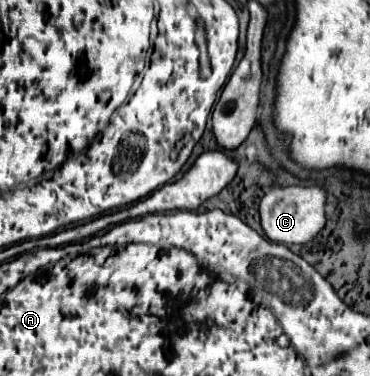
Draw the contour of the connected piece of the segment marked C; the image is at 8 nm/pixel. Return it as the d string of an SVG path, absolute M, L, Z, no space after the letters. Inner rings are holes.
M279 187L265 193L259 203L261 227L269 241L305 245L325 227L325 189L323 187Z

